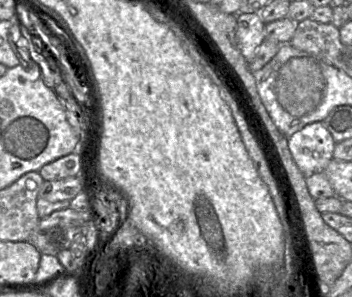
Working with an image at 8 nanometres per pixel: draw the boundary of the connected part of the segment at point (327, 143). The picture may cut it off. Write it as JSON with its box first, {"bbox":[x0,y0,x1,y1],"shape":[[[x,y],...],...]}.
{"bbox":[288,122,335,176],"shape":[[[313,122],[288,137],[291,155],[306,176],[323,172],[333,158],[335,141],[322,122]]]}

